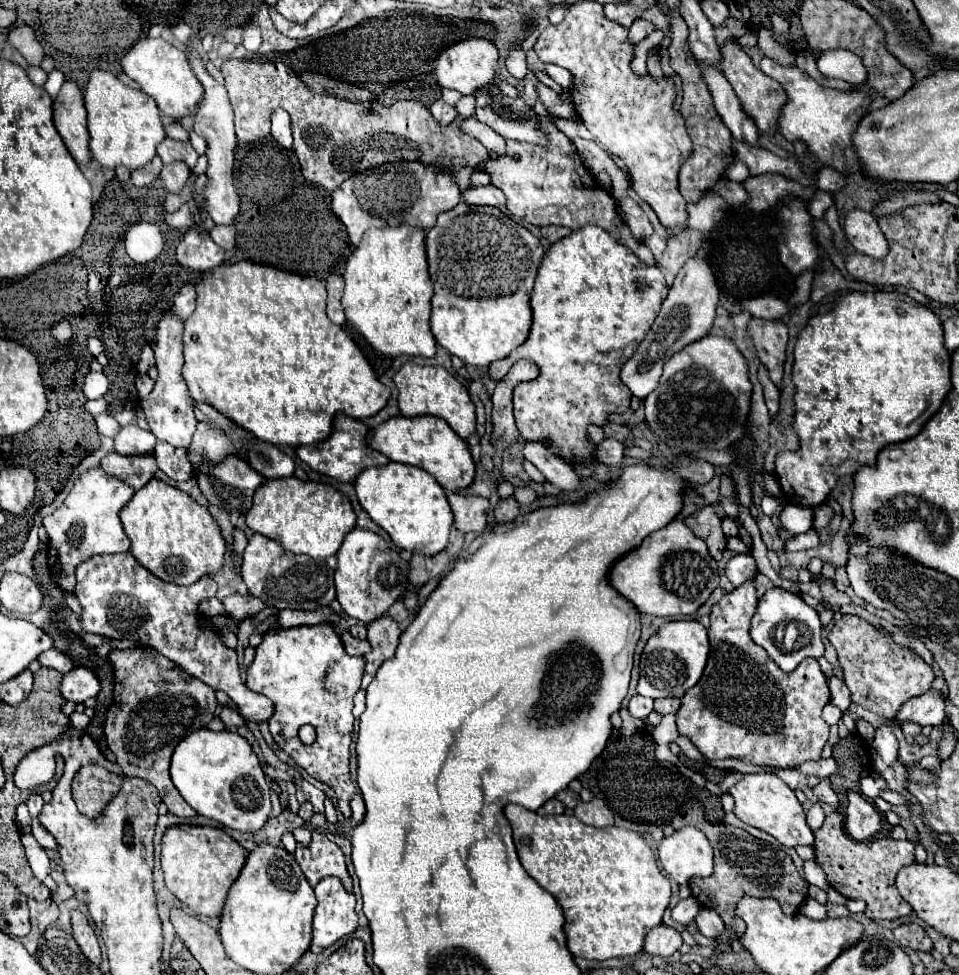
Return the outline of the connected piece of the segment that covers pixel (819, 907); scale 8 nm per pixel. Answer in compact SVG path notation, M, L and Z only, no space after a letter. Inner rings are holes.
M807 898L803 904L801 904L801 914L809 916L809 918L815 918L815 920L821 920L821 918L827 918L827 910L823 904L819 904L817 900L813 898Z

